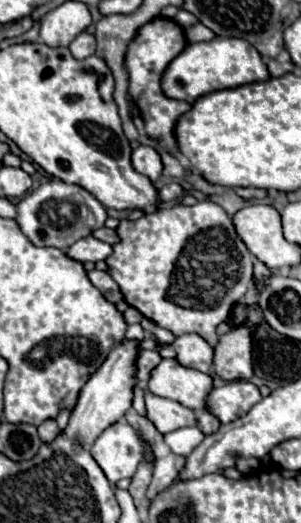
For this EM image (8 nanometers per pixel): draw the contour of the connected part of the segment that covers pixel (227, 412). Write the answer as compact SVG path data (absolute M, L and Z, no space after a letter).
M234 380L214 388L208 396L208 410L220 418L222 424L244 416L254 404L262 400L256 384L248 380Z

